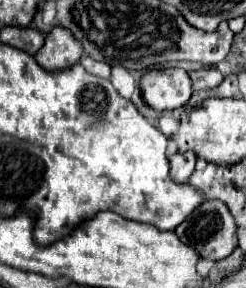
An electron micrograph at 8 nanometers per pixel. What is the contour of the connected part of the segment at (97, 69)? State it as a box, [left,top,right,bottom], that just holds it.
[79,57,111,79]

